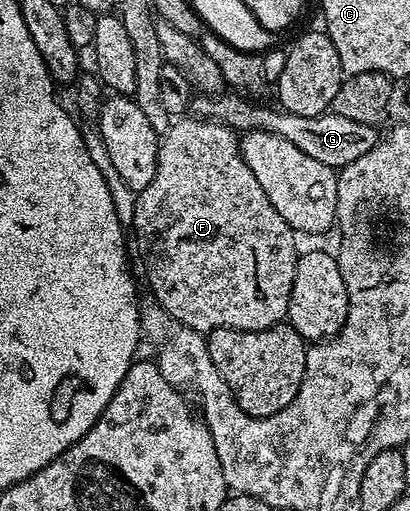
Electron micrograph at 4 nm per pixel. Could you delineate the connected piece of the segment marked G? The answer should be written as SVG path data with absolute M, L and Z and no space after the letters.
M222 92L220 94L194 93L189 102L188 113L194 118L202 118L204 122L222 122L234 132L246 132L248 130L266 130L275 133L295 144L300 151L307 153L320 163L340 168L351 164L351 160L359 160L371 148L375 148L379 137L378 127L359 124L359 120L347 120L347 116L339 116L332 112L326 112L308 118L307 116L295 116L291 112L273 106L260 106L260 101L250 100L241 94L234 92Z

